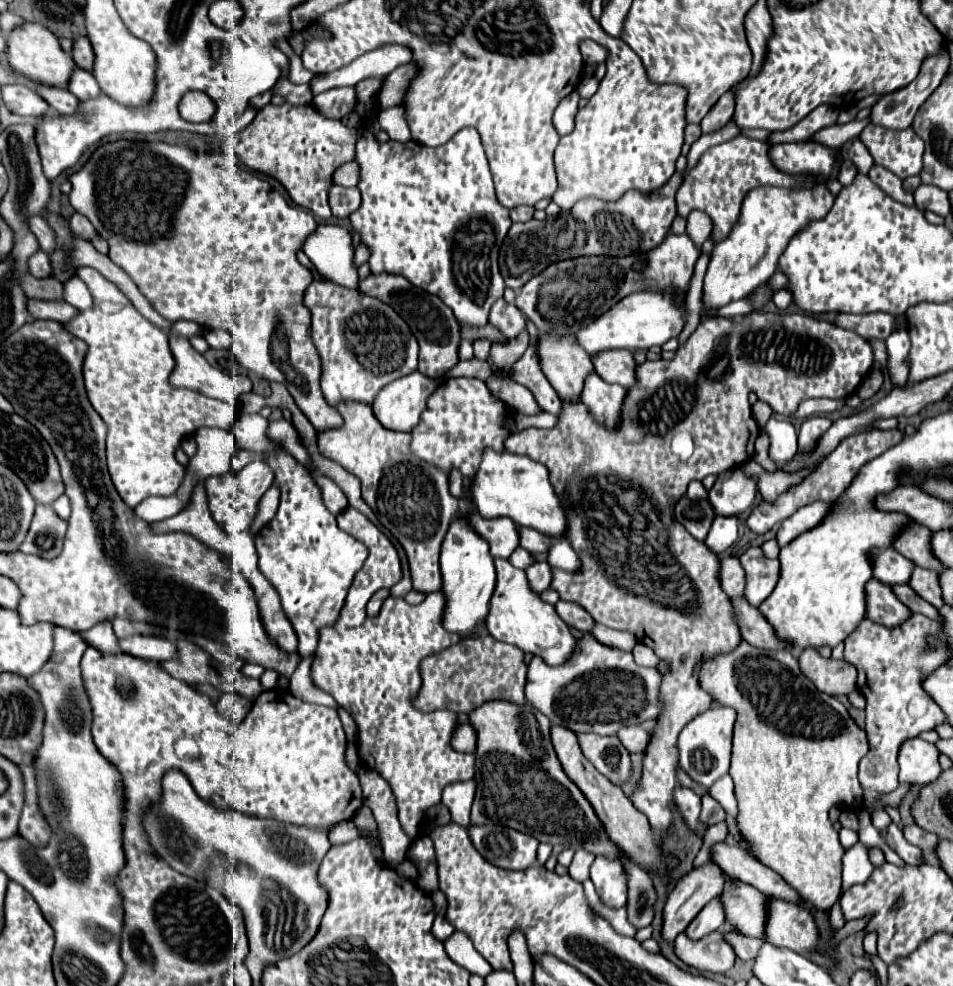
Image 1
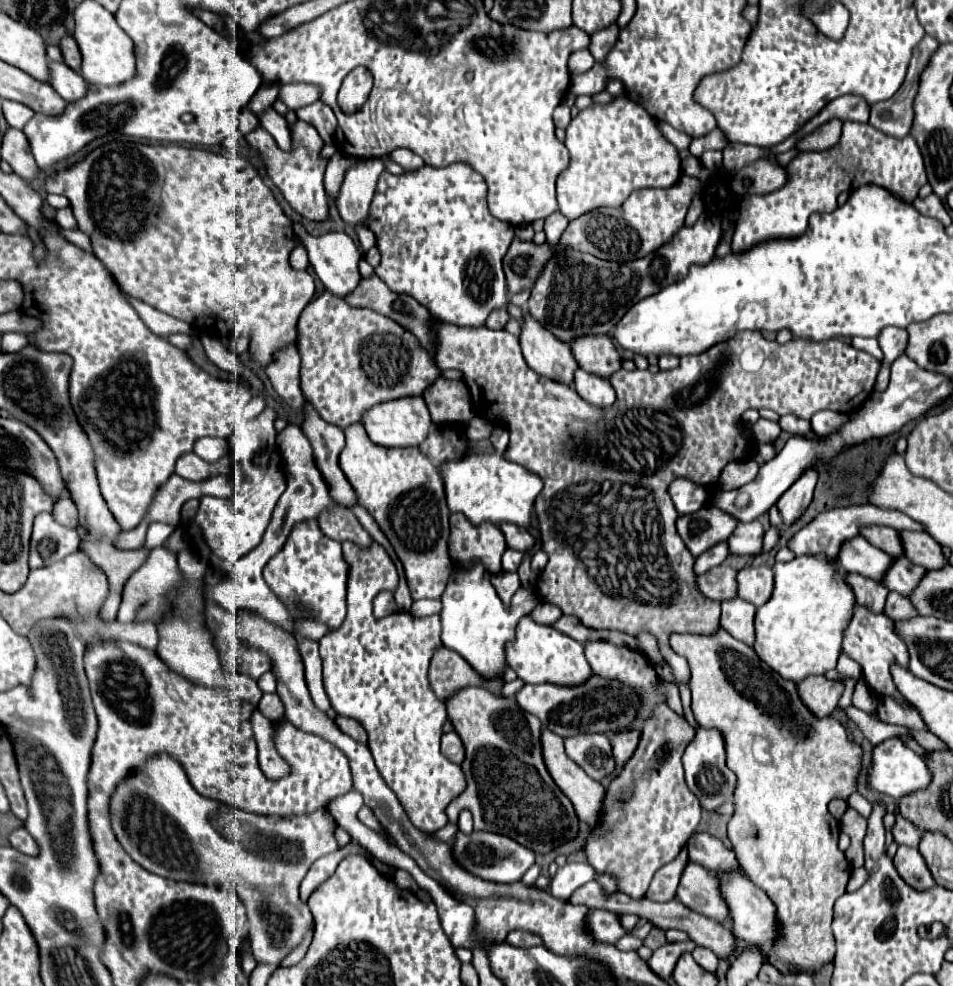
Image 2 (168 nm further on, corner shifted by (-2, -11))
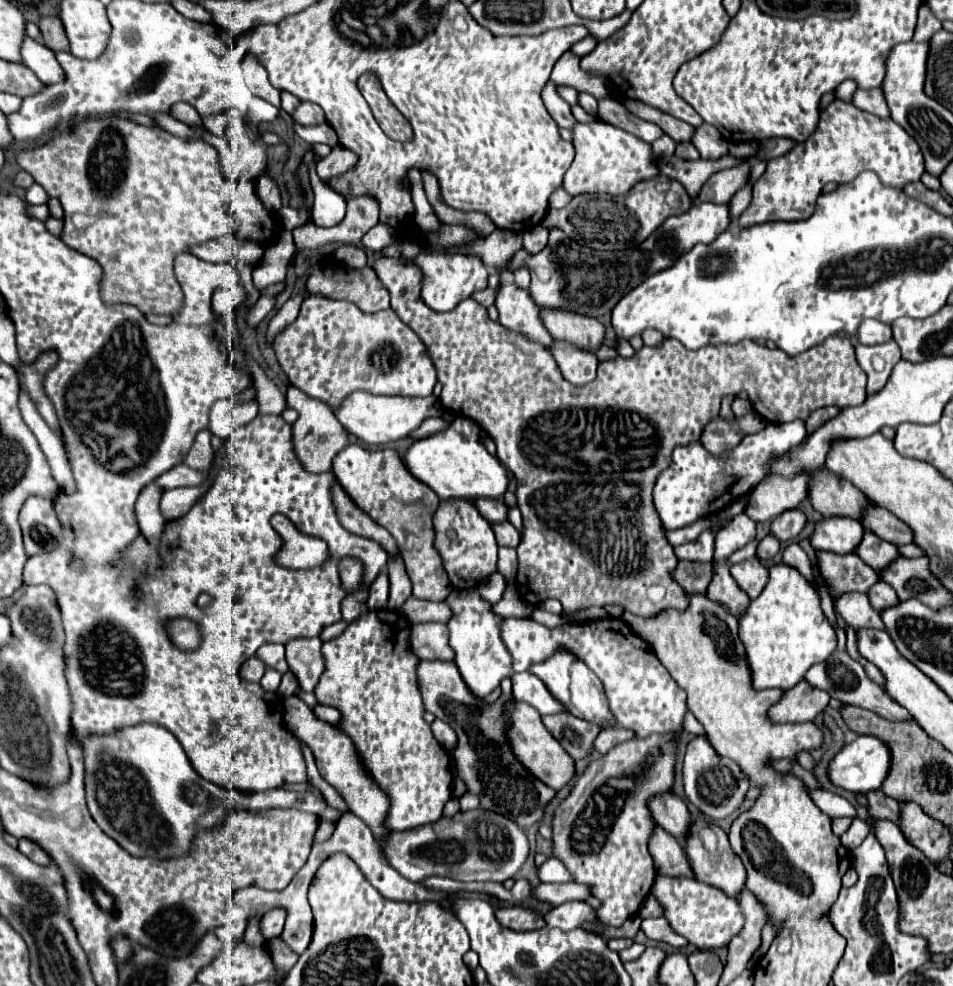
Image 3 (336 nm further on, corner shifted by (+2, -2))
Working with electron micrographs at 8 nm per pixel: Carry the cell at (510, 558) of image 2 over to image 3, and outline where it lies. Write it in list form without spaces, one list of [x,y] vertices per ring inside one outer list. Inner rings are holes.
[[[505,521],[503,525],[493,525],[493,531],[495,531],[499,547],[511,547],[511,549],[515,549],[519,545],[519,541],[521,541],[519,531],[509,521]]]

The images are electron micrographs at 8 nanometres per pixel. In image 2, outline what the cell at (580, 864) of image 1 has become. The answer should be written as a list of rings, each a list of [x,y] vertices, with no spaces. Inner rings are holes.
[[[587,882],[585,886],[581,886],[571,898],[569,898],[569,902],[571,904],[581,904],[581,906],[587,906],[587,908],[601,908],[601,910],[609,910],[609,912],[613,912],[613,914],[637,914],[639,918],[645,918],[647,922],[651,922],[653,926],[657,926],[657,928],[661,928],[661,930],[669,930],[669,928],[675,928],[675,930],[683,930],[683,932],[687,932],[691,938],[693,938],[693,942],[697,944],[697,946],[705,946],[705,948],[709,948],[709,950],[713,950],[719,958],[725,958],[725,956],[729,956],[731,952],[735,952],[735,938],[733,938],[733,932],[727,928],[727,926],[723,926],[723,924],[719,924],[719,922],[715,922],[715,920],[711,920],[711,918],[705,918],[705,916],[701,916],[701,914],[697,914],[697,912],[693,912],[693,910],[689,910],[687,906],[683,906],[677,898],[673,898],[671,902],[665,902],[665,904],[659,904],[659,902],[653,902],[653,900],[647,900],[647,898],[643,898],[643,900],[633,900],[633,898],[629,898],[627,894],[603,894],[603,890],[599,890],[599,884],[597,882]]]

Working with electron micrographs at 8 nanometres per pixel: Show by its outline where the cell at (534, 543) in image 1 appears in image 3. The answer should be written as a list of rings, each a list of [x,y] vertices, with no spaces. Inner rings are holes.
[[[479,501],[475,505],[479,513],[489,521],[489,523],[503,523],[507,521],[507,505],[503,501]]]

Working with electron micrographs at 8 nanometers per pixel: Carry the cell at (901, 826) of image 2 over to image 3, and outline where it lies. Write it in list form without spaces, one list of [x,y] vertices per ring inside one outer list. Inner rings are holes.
[[[881,789],[867,793],[869,801],[869,813],[873,819],[887,819],[893,823],[899,823],[899,801],[887,797]]]

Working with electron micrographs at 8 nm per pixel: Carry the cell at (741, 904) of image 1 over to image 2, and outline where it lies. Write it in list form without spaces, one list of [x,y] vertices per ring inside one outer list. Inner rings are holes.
[[[687,862],[681,874],[681,882],[677,888],[677,900],[687,908],[713,918],[717,922],[729,924],[729,910],[719,892],[717,878],[703,866],[695,862]]]

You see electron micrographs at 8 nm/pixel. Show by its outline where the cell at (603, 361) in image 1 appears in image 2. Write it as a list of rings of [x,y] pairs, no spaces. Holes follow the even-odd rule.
[[[587,334],[587,338],[575,338],[575,342],[571,342],[571,352],[581,370],[601,378],[609,378],[621,368],[621,358],[607,334]]]

